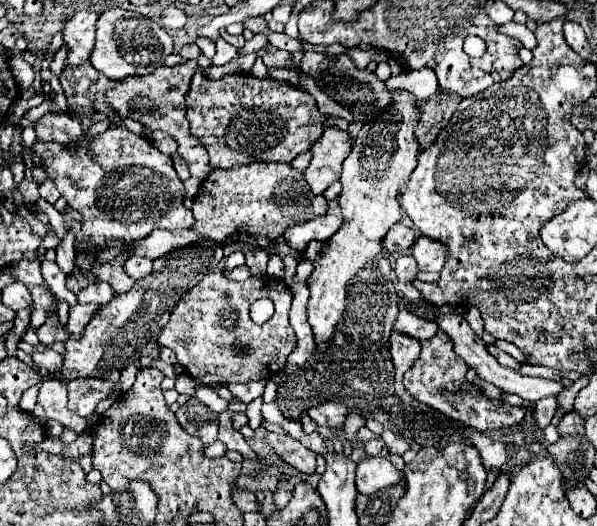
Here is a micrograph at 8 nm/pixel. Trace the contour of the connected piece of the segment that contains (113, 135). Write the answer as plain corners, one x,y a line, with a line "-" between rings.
110,127
108,131
104,131
102,135
96,135
96,137
92,139
92,147
90,147
90,153
92,153
92,155
88,153
88,139
86,139
86,135
84,135
84,141
80,141
80,153
76,153
76,157
72,157
72,153
64,153
64,149
56,149
56,145
32,145
30,151
32,151
34,155
38,155
38,157
44,159
44,169
46,169
48,177
56,183
60,195
64,195
66,201
68,201
68,205
70,205
72,209
76,209
78,213
82,213
82,217
84,217
82,229
76,233
76,245
74,245
74,251
76,251
76,253
88,253
88,255
90,255
90,253
96,253
98,249
106,249
110,243
132,245
132,243
136,243
136,241
148,237
154,229
176,231
176,229
190,229
190,227
194,227
194,223
196,223
192,211
184,207
184,185
182,185
182,181
178,179
176,171
172,169
172,159
170,159
168,155
160,153
160,151
158,151
146,137
142,137
142,135
134,135
134,133
130,133
128,129
122,129
122,127

